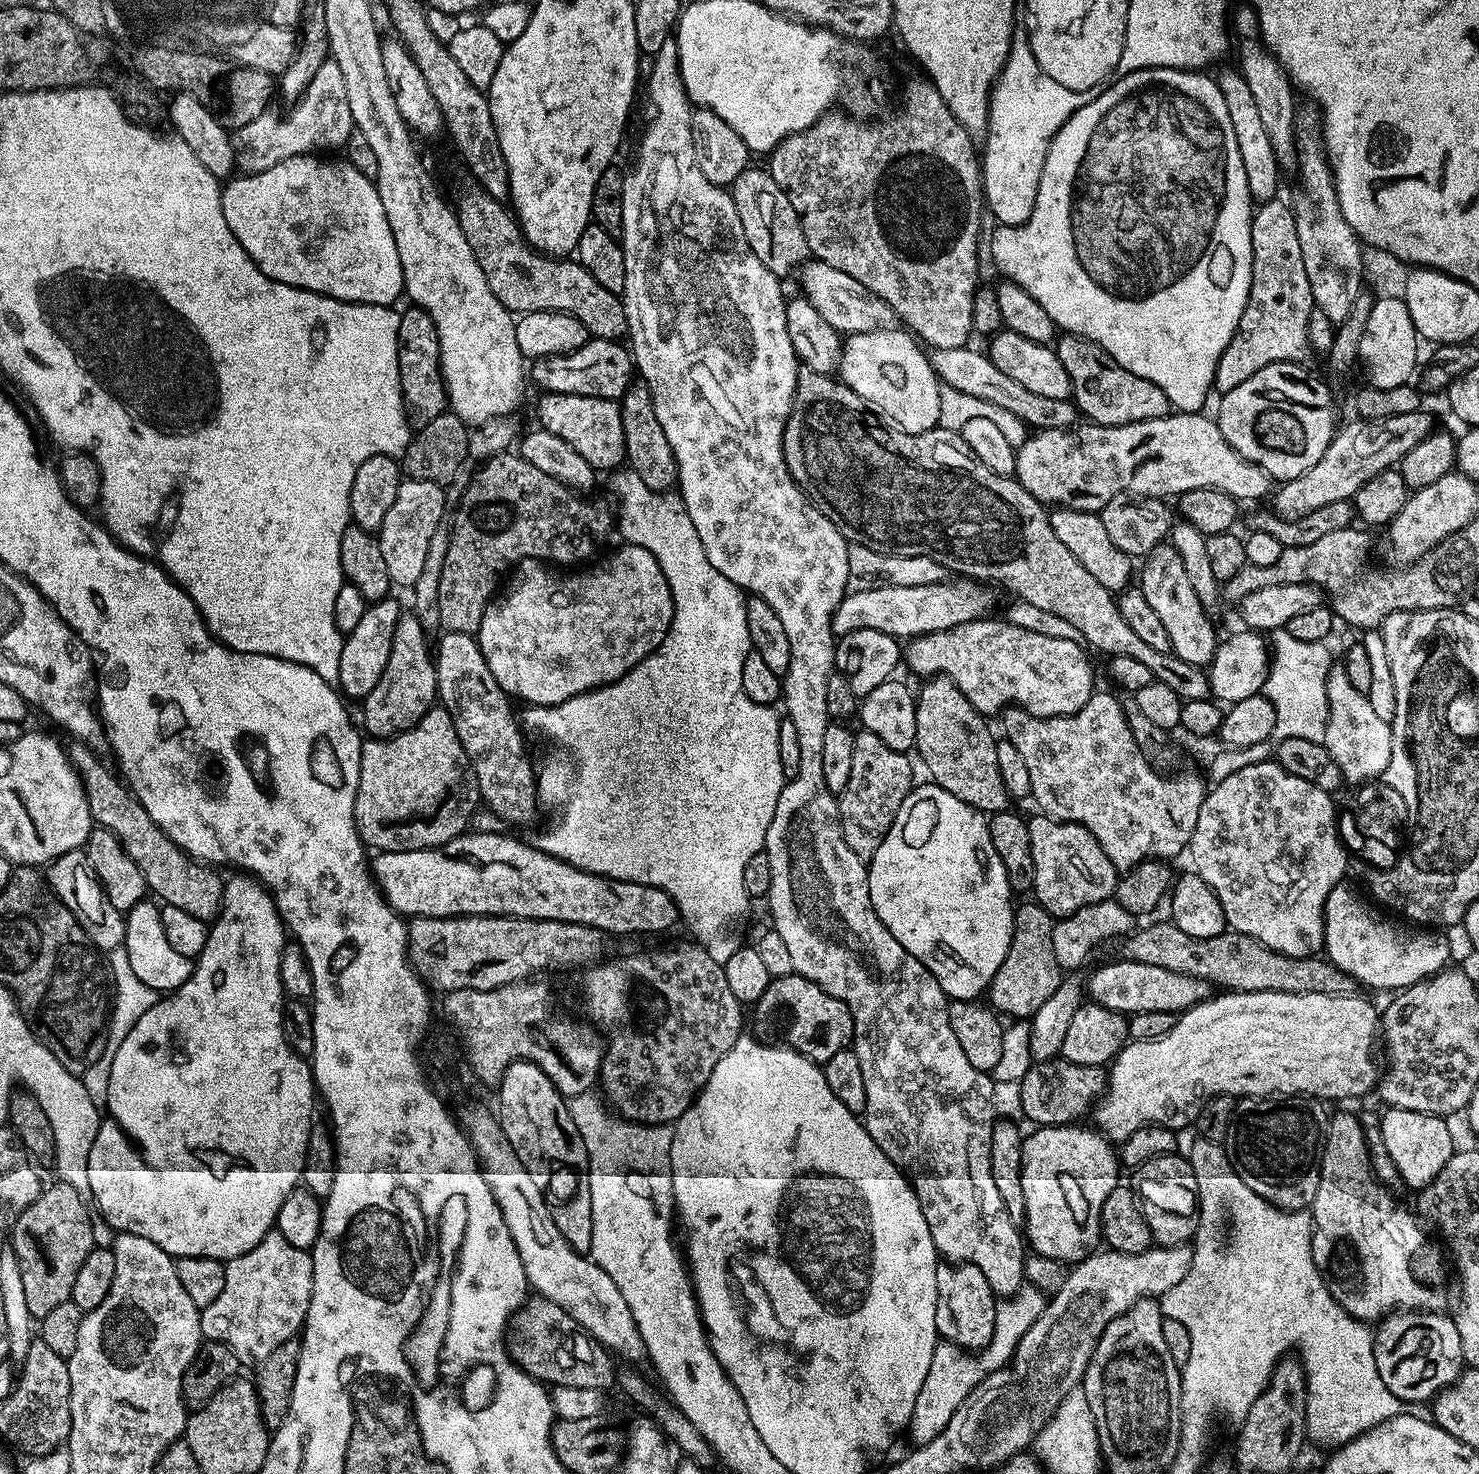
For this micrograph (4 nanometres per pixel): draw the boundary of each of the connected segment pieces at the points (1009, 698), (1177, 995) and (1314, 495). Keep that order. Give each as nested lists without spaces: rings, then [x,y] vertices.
[[[985,618],[983,620],[971,620],[962,626],[954,626],[945,632],[931,632],[925,636],[913,636],[907,641],[906,647],[902,652],[902,660],[914,675],[919,678],[931,678],[941,674],[949,676],[958,686],[958,690],[962,690],[962,694],[966,694],[969,702],[980,711],[980,715],[985,718],[992,718],[992,715],[1003,713],[1009,706],[1026,709],[1030,714],[1035,716],[1072,716],[1078,710],[1082,710],[1082,706],[1086,706],[1086,702],[1094,695],[1094,687],[1092,688],[1092,664],[1088,661],[1089,653],[1077,641],[1067,640],[1066,638],[1050,638],[1046,634],[1038,634],[1031,632],[1025,628],[1020,628],[1017,624],[1010,624],[1005,619],[992,620],[993,618]]]
[[[1117,958],[1113,964],[1106,964],[1086,980],[1086,992],[1091,1003],[1101,1004],[1106,1010],[1122,1012],[1129,1017],[1139,1012],[1166,1010],[1187,1012],[1213,995],[1213,985],[1202,978],[1186,974],[1174,974],[1174,970],[1162,970],[1162,966],[1146,966],[1145,963]]]
[[[1427,410],[1394,414],[1394,418],[1356,418],[1353,421],[1353,424],[1348,424],[1345,428],[1343,425],[1337,431],[1326,454],[1322,454],[1322,458],[1318,458],[1310,470],[1298,478],[1283,481],[1275,489],[1270,508],[1281,520],[1298,520],[1334,502],[1352,500],[1357,490],[1370,482],[1370,478],[1395,469],[1402,457],[1410,454],[1410,450],[1414,450],[1414,446],[1418,446],[1418,442],[1425,440],[1434,430],[1432,416]]]

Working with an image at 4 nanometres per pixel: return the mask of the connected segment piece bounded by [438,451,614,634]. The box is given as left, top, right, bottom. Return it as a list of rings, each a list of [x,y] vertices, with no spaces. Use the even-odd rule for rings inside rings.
[[[511,451],[499,452],[496,456],[491,456],[489,460],[483,461],[473,471],[472,481],[466,486],[466,490],[462,494],[460,503],[455,505],[452,516],[452,524],[450,523],[450,531],[448,533],[448,549],[446,550],[446,558],[442,562],[442,578],[438,578],[438,618],[440,619],[440,628],[444,632],[471,632],[479,633],[480,623],[482,622],[482,614],[484,609],[488,607],[490,601],[497,595],[498,587],[496,583],[500,580],[500,575],[507,573],[509,569],[520,563],[522,560],[539,560],[541,562],[551,562],[556,566],[564,566],[560,564],[576,564],[579,560],[584,560],[587,556],[592,556],[596,552],[596,547],[603,542],[608,536],[608,531],[614,528],[614,512],[604,500],[584,500],[581,493],[565,487],[564,484],[558,482],[550,474],[542,474],[542,470],[538,470],[538,466],[530,466],[530,462],[526,462],[518,454]]]

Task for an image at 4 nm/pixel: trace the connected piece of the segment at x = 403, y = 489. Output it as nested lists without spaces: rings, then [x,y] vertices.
[[[401,479],[398,495],[378,533],[382,559],[386,561],[386,570],[397,589],[412,590],[418,582],[422,566],[426,566],[426,550],[430,550],[430,538],[434,538],[434,530],[442,526],[443,520],[440,519],[444,516],[444,508],[446,492],[441,485],[425,480]]]

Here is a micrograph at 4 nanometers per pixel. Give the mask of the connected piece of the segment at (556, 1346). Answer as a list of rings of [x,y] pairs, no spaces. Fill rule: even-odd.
[[[533,1295],[516,1309],[508,1321],[506,1347],[512,1363],[528,1376],[545,1386],[590,1386],[608,1390],[613,1387],[618,1372],[612,1369],[613,1357],[601,1345],[593,1342],[588,1333],[544,1296]]]

